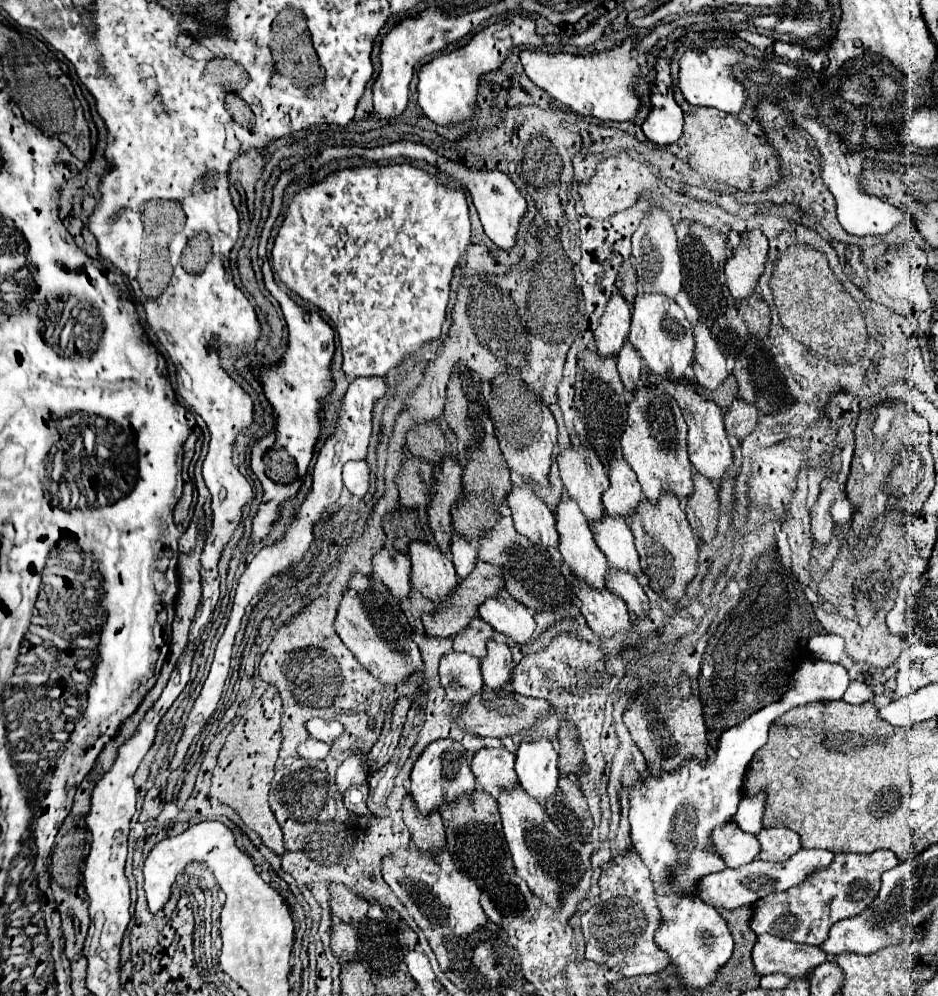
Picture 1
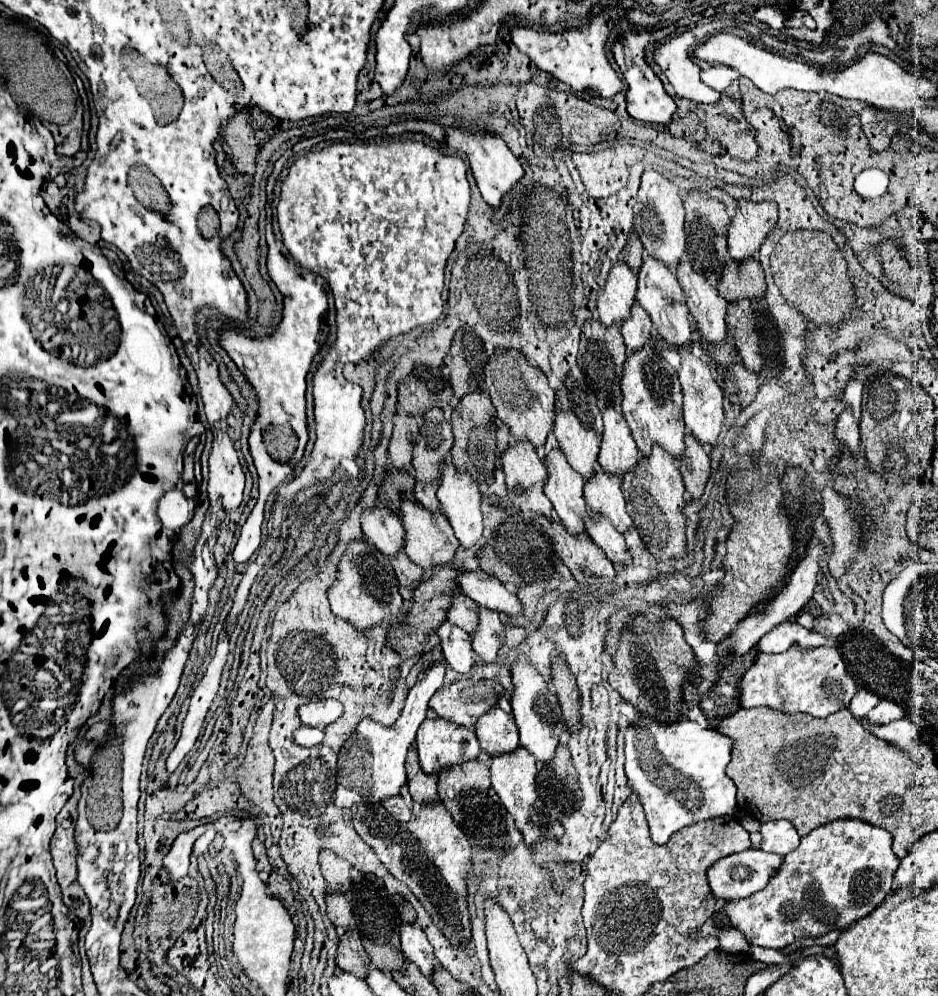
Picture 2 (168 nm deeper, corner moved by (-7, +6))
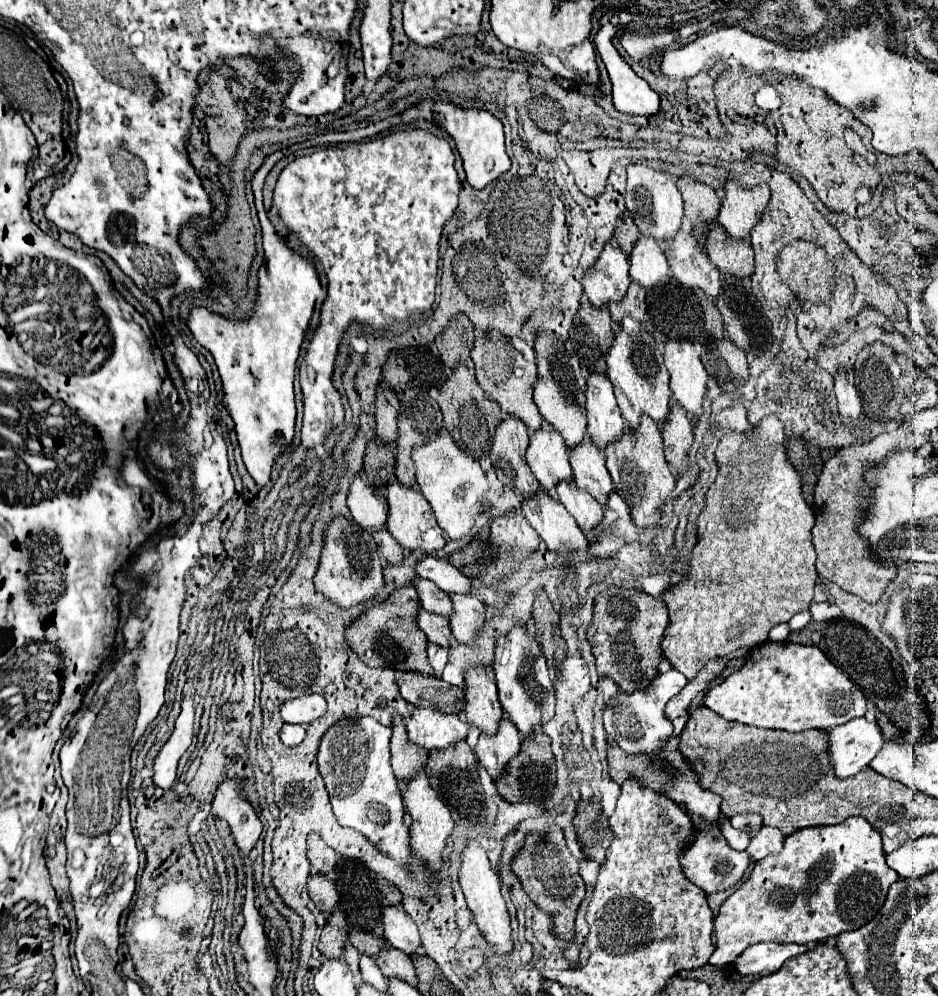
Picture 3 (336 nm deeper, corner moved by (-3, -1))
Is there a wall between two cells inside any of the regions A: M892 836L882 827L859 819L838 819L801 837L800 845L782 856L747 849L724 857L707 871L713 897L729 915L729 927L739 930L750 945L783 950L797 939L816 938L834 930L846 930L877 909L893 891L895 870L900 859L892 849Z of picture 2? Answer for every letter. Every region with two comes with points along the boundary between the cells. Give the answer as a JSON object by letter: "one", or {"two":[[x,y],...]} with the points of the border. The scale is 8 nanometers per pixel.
{"A":{"two":[[784,856],[776,873],[760,890],[756,890],[744,898],[720,901]]}}

